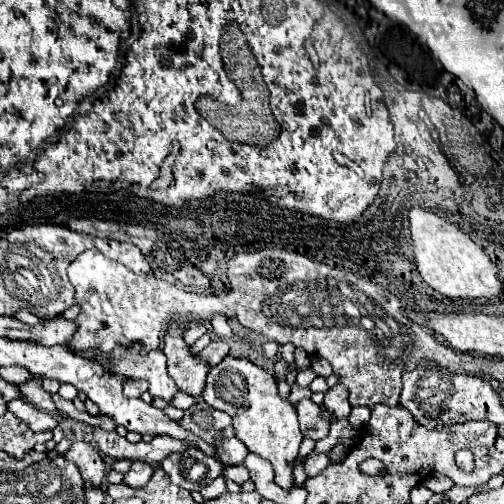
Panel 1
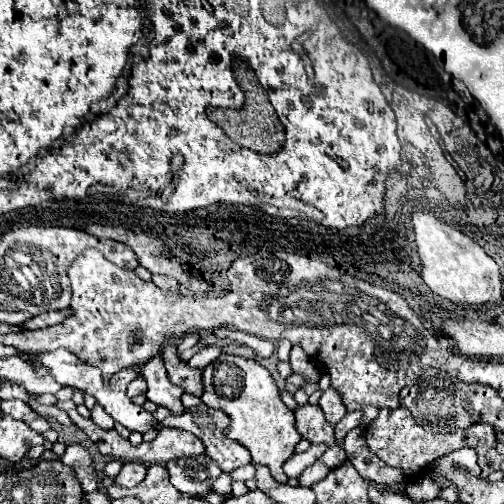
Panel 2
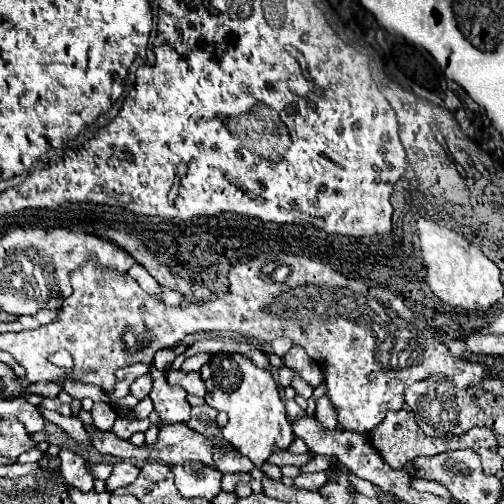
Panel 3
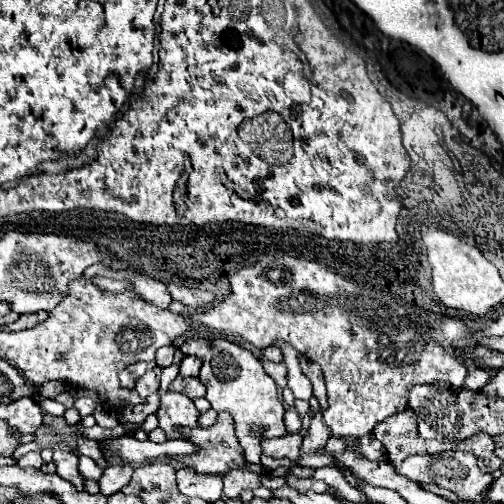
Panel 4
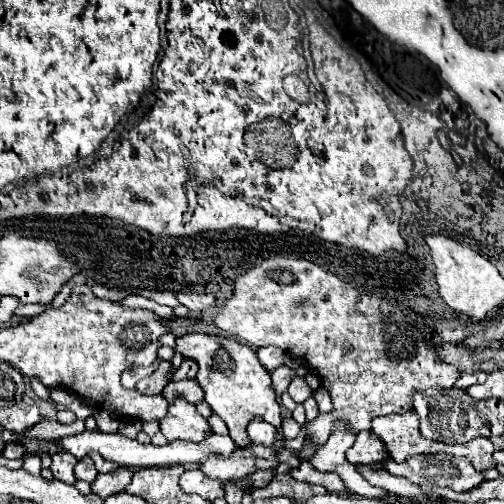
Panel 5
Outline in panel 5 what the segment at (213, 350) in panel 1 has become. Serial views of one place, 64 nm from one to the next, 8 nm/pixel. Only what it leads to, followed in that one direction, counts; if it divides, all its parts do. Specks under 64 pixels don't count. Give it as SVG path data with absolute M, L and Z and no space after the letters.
M184 360L182 366L176 370L174 380L186 380L186 378L194 378L198 372L198 364L194 360Z

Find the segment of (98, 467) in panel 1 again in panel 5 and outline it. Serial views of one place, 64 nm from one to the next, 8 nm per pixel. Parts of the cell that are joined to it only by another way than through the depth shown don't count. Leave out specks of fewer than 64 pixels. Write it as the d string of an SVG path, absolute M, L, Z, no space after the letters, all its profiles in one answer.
M56 452L52 454L52 474L56 480L62 480L66 484L74 484L74 466L76 466L76 458L70 452Z

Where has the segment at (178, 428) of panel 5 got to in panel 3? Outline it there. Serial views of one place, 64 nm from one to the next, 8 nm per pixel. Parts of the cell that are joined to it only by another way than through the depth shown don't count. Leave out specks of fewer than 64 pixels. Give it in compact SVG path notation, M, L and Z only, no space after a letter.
M154 362L148 368L148 376L152 378L150 400L154 402L154 410L160 414L164 424L176 424L190 420L190 404L186 402L186 392L180 386L170 386L166 382L164 370L158 370Z

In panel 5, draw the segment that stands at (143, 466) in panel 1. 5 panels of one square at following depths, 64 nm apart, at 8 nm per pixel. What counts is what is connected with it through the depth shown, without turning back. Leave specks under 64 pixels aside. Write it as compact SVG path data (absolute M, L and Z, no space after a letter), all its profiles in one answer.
M116 468L112 472L98 474L98 478L92 482L92 490L100 498L108 498L112 494L122 492L130 484L130 480L132 480L132 470L130 468Z

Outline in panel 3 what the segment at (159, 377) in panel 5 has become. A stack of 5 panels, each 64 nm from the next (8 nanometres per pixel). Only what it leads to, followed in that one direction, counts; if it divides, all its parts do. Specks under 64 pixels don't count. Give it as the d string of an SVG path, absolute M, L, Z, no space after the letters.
M140 376L140 378L136 378L134 382L132 382L132 386L130 386L130 394L132 396L136 396L136 398L146 398L148 394L150 394L150 376Z

